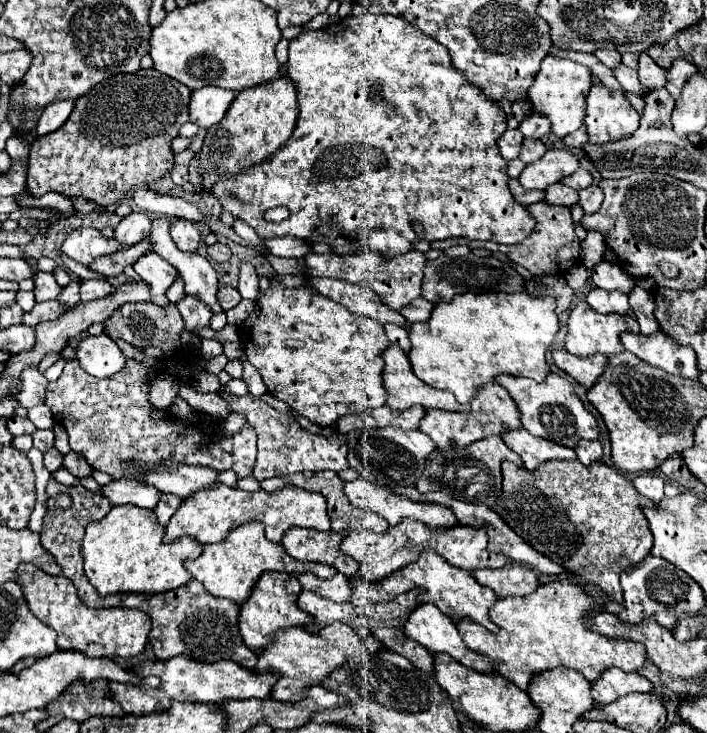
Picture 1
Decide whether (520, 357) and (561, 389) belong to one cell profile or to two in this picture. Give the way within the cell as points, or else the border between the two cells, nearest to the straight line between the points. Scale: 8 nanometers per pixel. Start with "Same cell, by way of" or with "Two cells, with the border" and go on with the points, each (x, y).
Two cells, with the border (494, 382), (497, 375), (507, 374), (514, 375), (515, 377), (526, 377), (535, 380), (537, 383), (542, 383), (550, 372)

